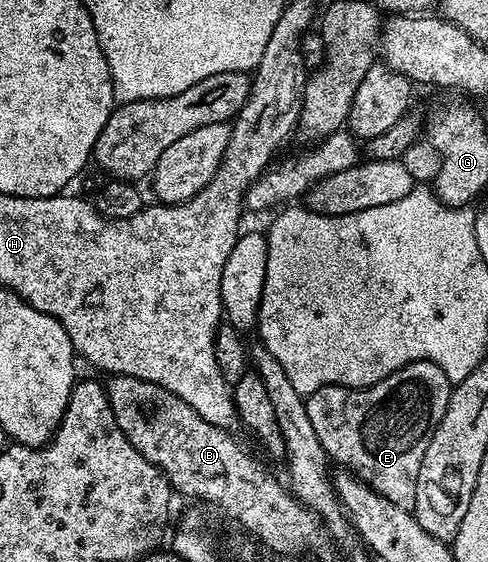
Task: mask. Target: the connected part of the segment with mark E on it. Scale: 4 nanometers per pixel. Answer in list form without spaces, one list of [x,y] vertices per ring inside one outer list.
[[[412,362],[391,376],[379,380],[374,386],[364,386],[362,390],[352,390],[349,386],[324,386],[305,398],[307,416],[323,444],[325,453],[338,467],[357,475],[379,496],[387,496],[391,504],[412,510],[415,504],[415,484],[419,480],[419,464],[423,464],[423,452],[431,444],[443,412],[447,412],[451,383],[449,377],[434,362]]]

